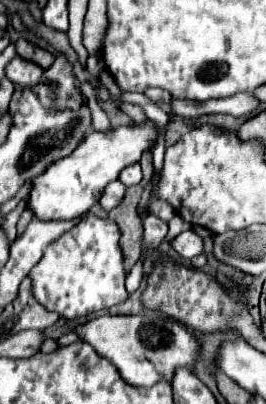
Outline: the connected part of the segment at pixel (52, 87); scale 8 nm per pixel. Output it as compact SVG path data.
M57 55L55 63L43 73L39 85L33 87L35 95L47 109L71 109L77 111L81 107L81 95L75 87L73 67L67 63L63 55Z

